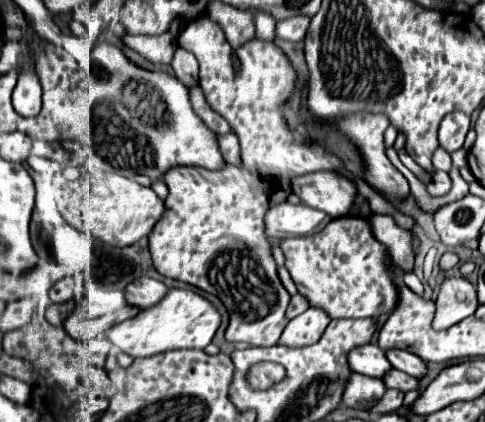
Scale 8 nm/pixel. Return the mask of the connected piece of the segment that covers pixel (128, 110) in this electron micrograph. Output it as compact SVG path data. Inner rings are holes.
M99 43L93 47L93 77L103 89L103 93L99 93L99 101L91 109L93 143L97 153L115 169L131 169L151 179L163 179L163 173L171 169L171 165L199 165L207 169L223 167L225 161L219 153L215 133L207 129L207 125L193 113L187 87L175 75L143 69L133 63L119 47Z

